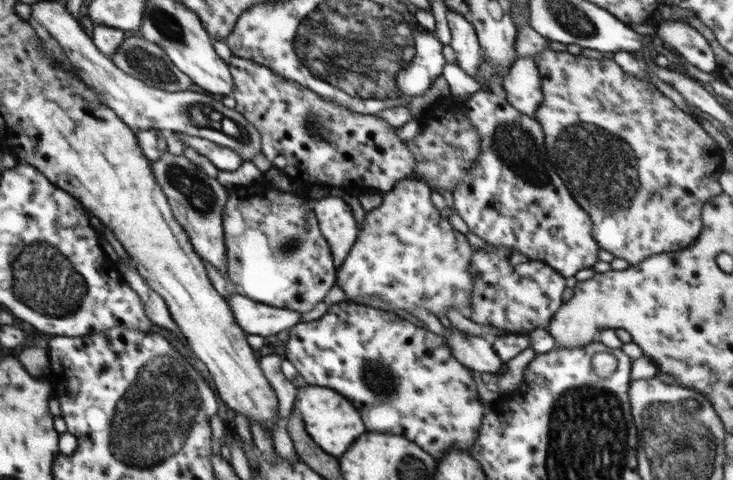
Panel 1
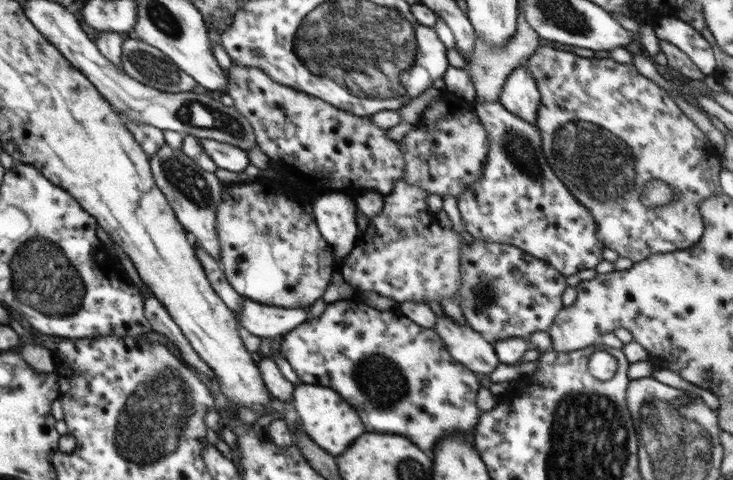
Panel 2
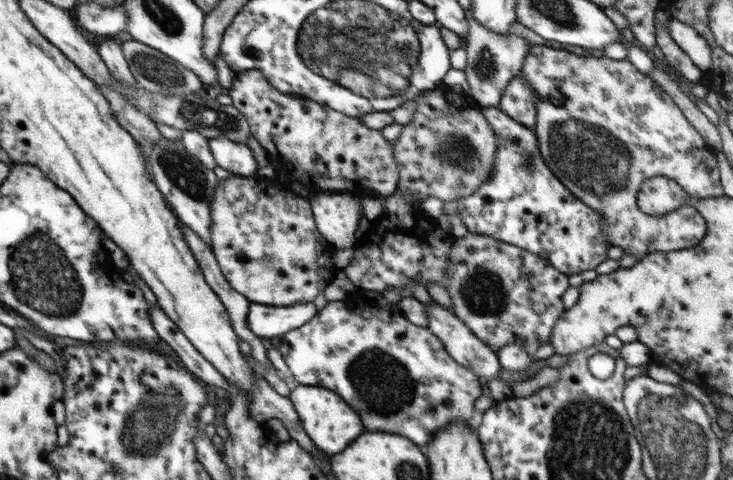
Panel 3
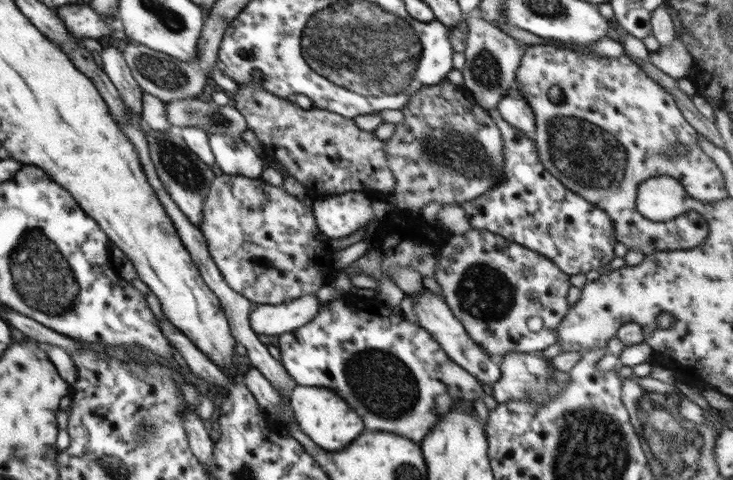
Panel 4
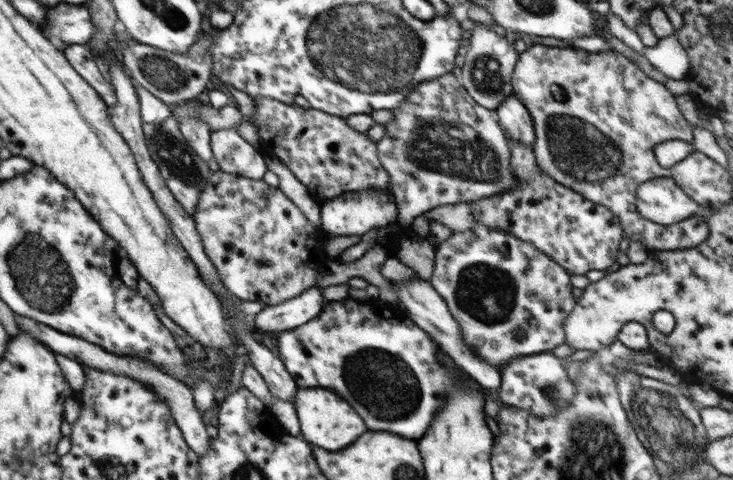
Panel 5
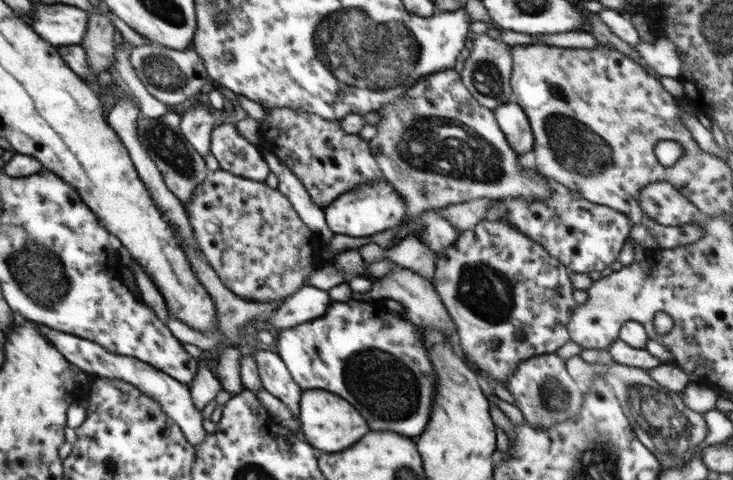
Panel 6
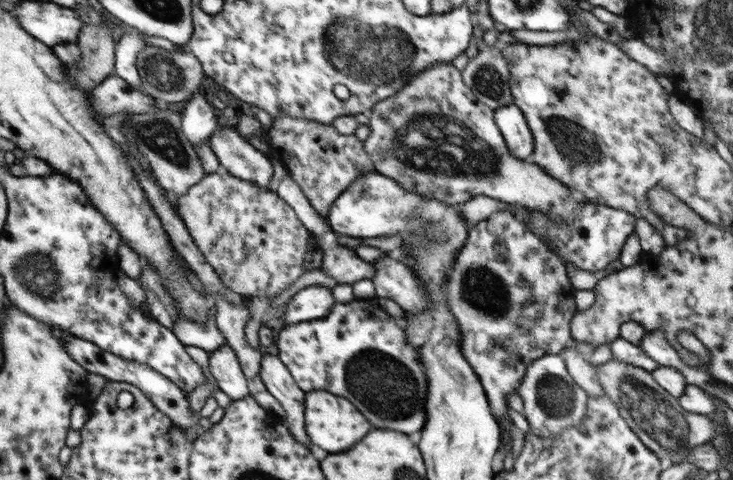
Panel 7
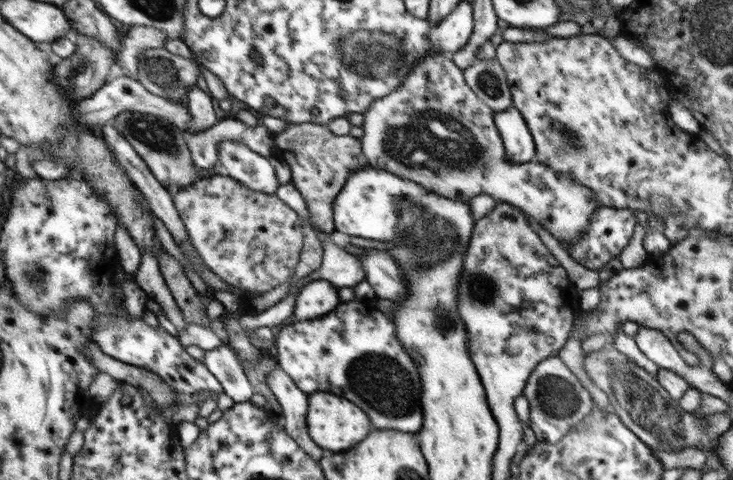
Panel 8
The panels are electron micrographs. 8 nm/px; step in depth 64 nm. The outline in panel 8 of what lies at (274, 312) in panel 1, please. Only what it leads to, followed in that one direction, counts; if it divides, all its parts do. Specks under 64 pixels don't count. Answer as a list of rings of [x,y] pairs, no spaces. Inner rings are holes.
[[[319,279],[299,290],[291,317],[295,321],[318,319],[335,310],[338,304],[340,302],[337,287],[326,280]]]

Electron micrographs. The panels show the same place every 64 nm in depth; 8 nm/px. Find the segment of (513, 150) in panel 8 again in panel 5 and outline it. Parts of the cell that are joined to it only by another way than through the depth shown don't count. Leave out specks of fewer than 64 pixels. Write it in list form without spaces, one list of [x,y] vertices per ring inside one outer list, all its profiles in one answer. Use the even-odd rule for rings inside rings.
[[[515,94],[506,97],[495,111],[507,137],[512,137],[524,145],[533,146],[535,132],[532,115]]]

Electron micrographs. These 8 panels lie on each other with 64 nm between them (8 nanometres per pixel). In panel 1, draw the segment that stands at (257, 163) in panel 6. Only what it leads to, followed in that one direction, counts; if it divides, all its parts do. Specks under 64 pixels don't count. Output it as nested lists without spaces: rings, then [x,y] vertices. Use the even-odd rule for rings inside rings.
[[[175,133],[184,146],[190,146],[194,148],[198,154],[206,156],[218,170],[226,170],[226,172],[234,172],[240,165],[244,162],[240,158],[238,152],[230,150],[230,148],[224,148],[223,146],[218,146],[206,138],[200,138],[197,136],[192,136],[186,133]]]

